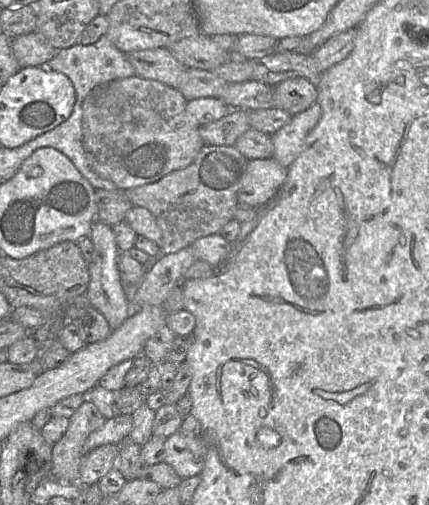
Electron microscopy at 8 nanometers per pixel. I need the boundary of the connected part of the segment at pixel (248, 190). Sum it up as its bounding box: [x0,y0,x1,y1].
[238,157,288,208]

